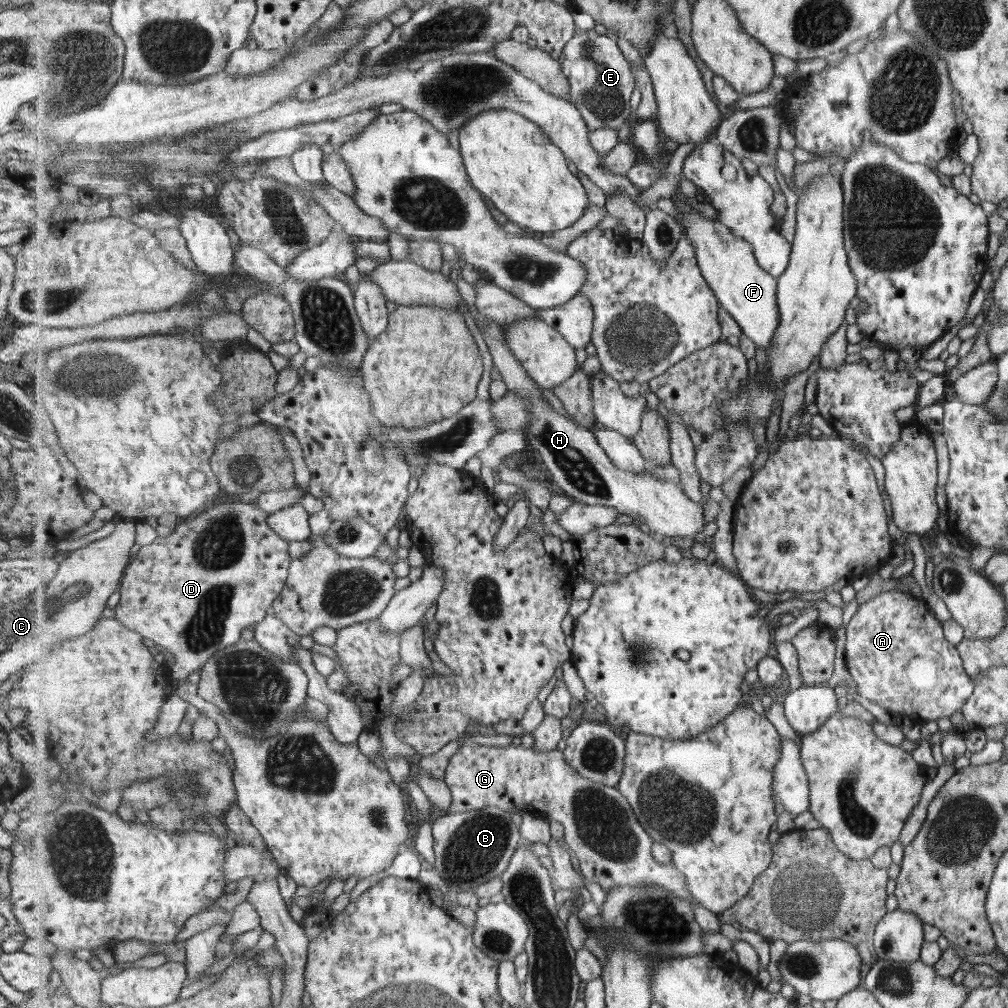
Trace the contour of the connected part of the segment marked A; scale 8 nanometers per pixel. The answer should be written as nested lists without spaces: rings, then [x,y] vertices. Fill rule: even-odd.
[[[888,591],[875,595],[874,598],[871,598],[859,606],[858,611],[852,616],[845,629],[846,666],[851,677],[857,684],[859,695],[878,704],[889,714],[889,716],[891,716],[893,720],[906,716],[909,721],[915,724],[916,720],[926,723],[928,721],[937,721],[940,718],[949,719],[951,714],[960,712],[963,708],[963,703],[965,703],[969,696],[973,694],[973,681],[962,667],[962,660],[958,655],[957,649],[955,646],[951,645],[950,642],[945,642],[946,638],[943,638],[943,634],[941,634],[941,626],[939,626],[939,622],[937,622],[937,620],[927,612],[927,606],[921,602],[921,598],[911,598],[911,595],[901,591]]]

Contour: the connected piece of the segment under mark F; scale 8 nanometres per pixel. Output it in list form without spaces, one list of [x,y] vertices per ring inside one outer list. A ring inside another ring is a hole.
[[[693,207],[677,210],[684,235],[693,241],[699,268],[718,297],[721,306],[740,324],[742,331],[768,354],[773,336],[780,325],[778,277],[767,272],[758,261],[754,246],[727,230],[719,219],[707,218]]]

